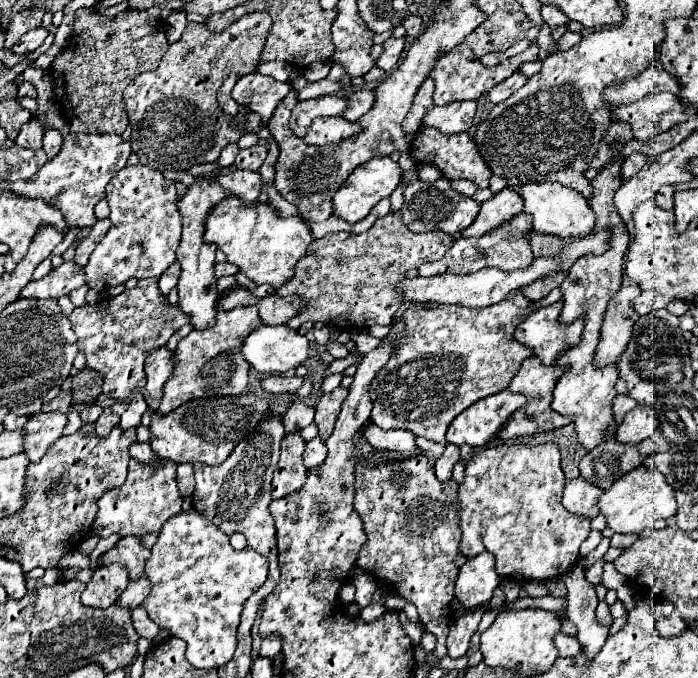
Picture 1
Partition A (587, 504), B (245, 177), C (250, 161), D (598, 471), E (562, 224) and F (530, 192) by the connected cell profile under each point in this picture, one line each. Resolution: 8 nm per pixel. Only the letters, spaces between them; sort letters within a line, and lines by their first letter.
A
B
C
D
E F

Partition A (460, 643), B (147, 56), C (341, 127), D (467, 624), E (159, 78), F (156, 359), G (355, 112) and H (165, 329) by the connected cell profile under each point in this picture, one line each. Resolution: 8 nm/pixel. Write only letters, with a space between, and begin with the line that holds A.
A D
B
C
E
F
G
H

